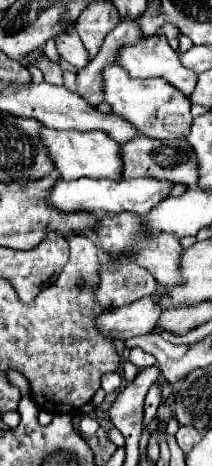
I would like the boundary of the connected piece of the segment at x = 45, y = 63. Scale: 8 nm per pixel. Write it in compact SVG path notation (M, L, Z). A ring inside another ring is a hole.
M42 58L42 60L36 62L36 66L44 72L44 80L46 80L46 82L50 82L50 84L58 84L58 86L62 84L62 70L60 70L58 64L50 62L48 58Z

